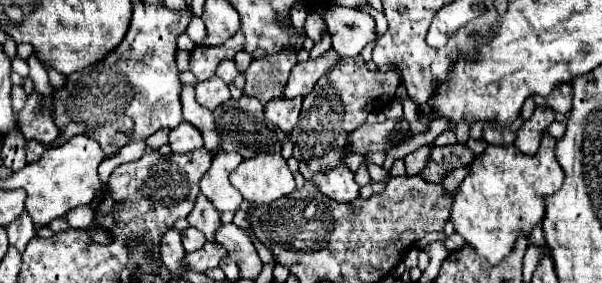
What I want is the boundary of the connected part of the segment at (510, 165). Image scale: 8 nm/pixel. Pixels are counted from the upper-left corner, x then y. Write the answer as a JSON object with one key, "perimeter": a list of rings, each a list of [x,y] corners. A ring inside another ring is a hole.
{"perimeter":[[[547,133],[543,137],[543,145],[539,147],[539,151],[533,157],[517,151],[515,145],[509,145],[509,147],[489,145],[481,157],[475,157],[475,161],[469,165],[469,169],[471,169],[471,173],[463,179],[459,191],[453,199],[451,223],[453,223],[455,233],[459,233],[475,249],[477,255],[485,257],[489,261],[489,265],[497,265],[501,259],[505,259],[509,255],[509,251],[513,249],[519,235],[529,237],[533,227],[537,227],[543,221],[545,197],[553,195],[555,191],[561,189],[563,171],[555,159],[553,139]]]}

